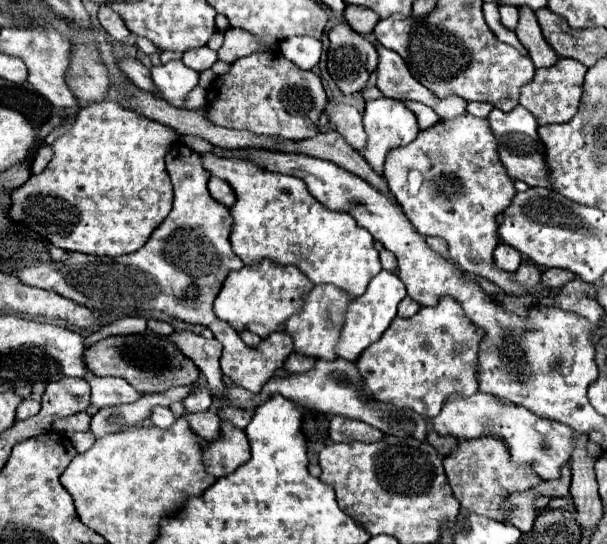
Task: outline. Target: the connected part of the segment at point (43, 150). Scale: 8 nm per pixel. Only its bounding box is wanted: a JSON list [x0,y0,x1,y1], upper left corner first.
[32,145,53,174]

